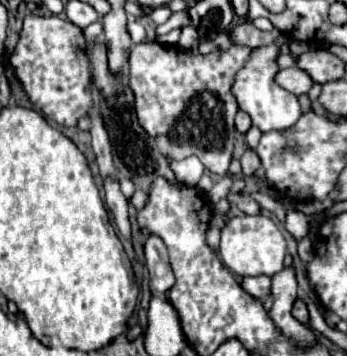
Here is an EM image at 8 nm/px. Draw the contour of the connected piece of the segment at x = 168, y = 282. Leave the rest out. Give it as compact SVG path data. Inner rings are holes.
M149 237L145 243L145 259L147 259L147 269L151 277L151 285L159 291L165 293L175 285L173 271L169 267L169 255L159 237Z

